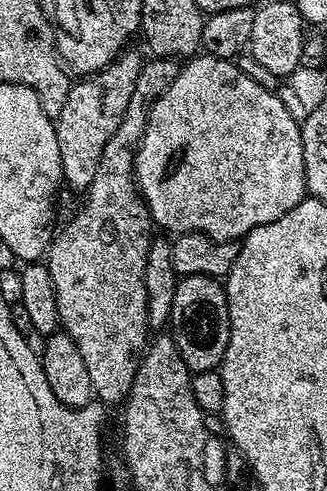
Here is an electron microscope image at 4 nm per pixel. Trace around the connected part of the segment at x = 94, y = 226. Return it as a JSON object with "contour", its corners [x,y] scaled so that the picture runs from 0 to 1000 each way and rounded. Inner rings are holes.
{"contour":[[[462,116],[440,126],[431,149],[419,149],[419,173],[407,173],[407,198],[394,198],[394,222],[382,222],[382,238],[370,238],[358,271],[333,279],[321,312],[309,312],[309,336],[297,336],[297,352],[263,385],[266,407],[257,409],[254,424],[174,470],[138,521],[150,564],[162,564],[162,597],[174,605],[183,668],[202,682],[223,686],[235,711],[248,711],[260,752],[272,752],[272,776],[291,794],[287,811],[318,825],[373,823],[385,815],[431,725],[456,699],[443,532],[450,511],[462,505],[468,456],[450,413],[425,389],[425,375],[413,371],[413,312],[443,271],[462,218],[486,202],[486,193],[517,181],[547,138],[550,130],[532,118]]]}

